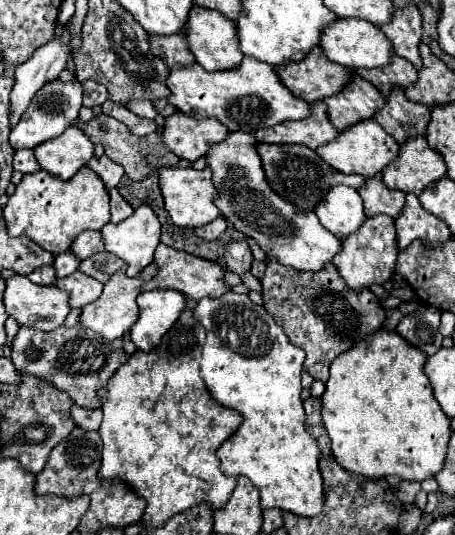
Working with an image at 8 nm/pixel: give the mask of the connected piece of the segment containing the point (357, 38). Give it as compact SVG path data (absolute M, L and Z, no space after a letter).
M336 19L336 23L332 23L330 27L324 29L320 47L324 49L328 59L332 59L334 63L340 63L352 71L362 69L362 67L364 69L388 67L388 63L392 63L392 57L394 57L392 41L388 41L388 37L382 31L378 31L376 25L366 23L364 19Z

